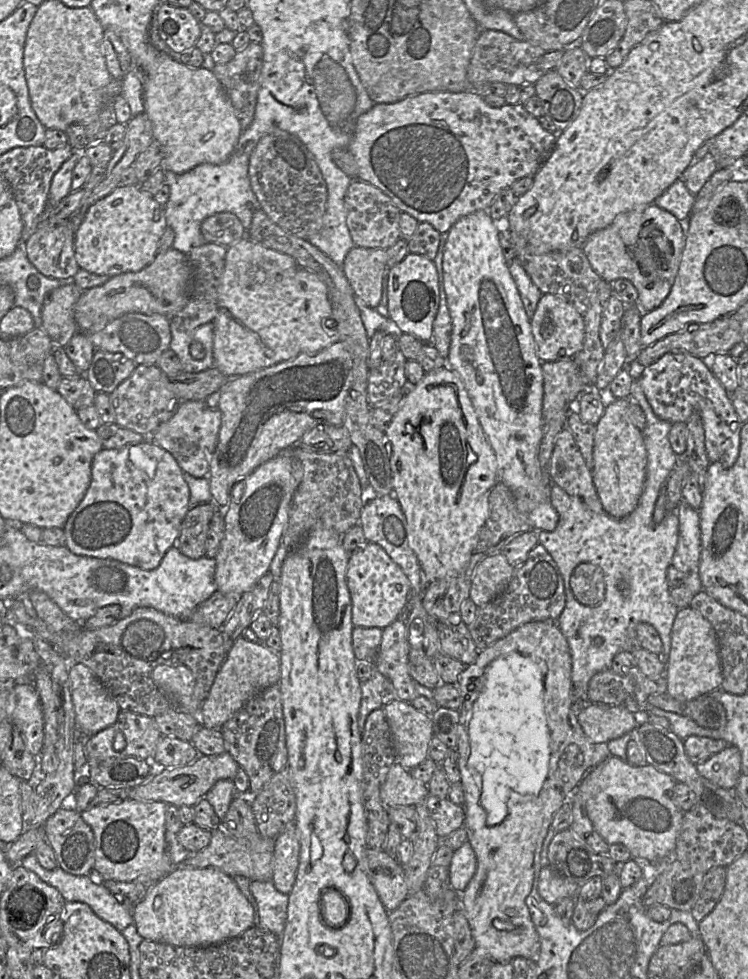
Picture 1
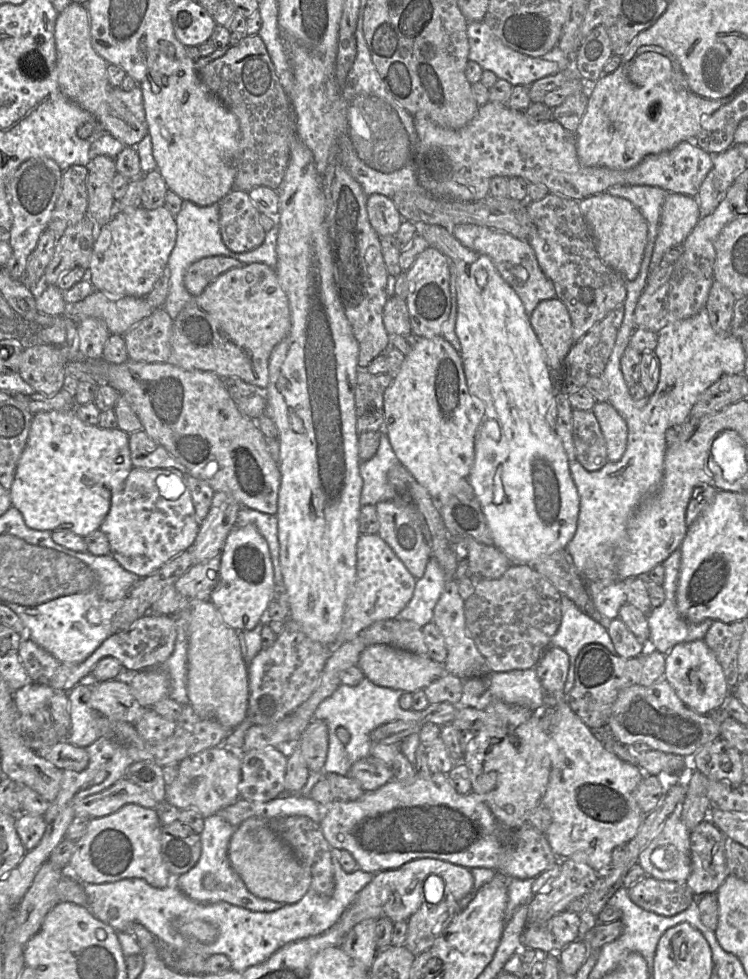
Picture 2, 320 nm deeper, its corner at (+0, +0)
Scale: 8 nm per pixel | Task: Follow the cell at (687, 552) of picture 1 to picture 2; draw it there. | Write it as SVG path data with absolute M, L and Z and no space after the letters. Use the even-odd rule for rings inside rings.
M677 549L663 562L665 577L662 586L665 591L665 600L660 606L652 608L648 614L650 630L649 641L647 642L648 647L657 649L663 654L667 654L676 644L704 639L714 621L706 619L701 623L690 623L680 615L676 600L680 565L681 551Z

